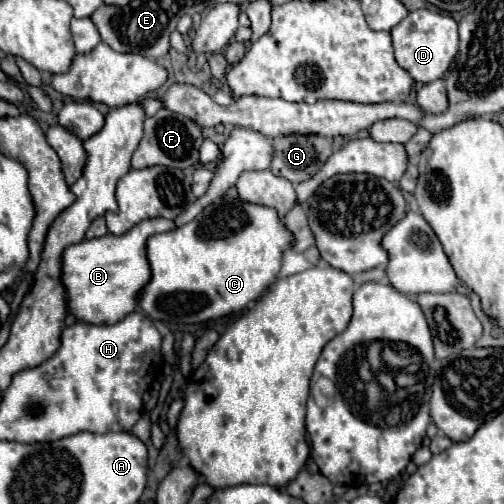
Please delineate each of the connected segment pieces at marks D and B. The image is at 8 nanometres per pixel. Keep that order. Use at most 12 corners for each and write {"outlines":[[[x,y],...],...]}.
{"outlines":[[[427,8],[393,30],[397,64],[415,82],[443,78],[457,22]],[[143,220],[63,252],[71,314],[117,324],[151,280]]]}

